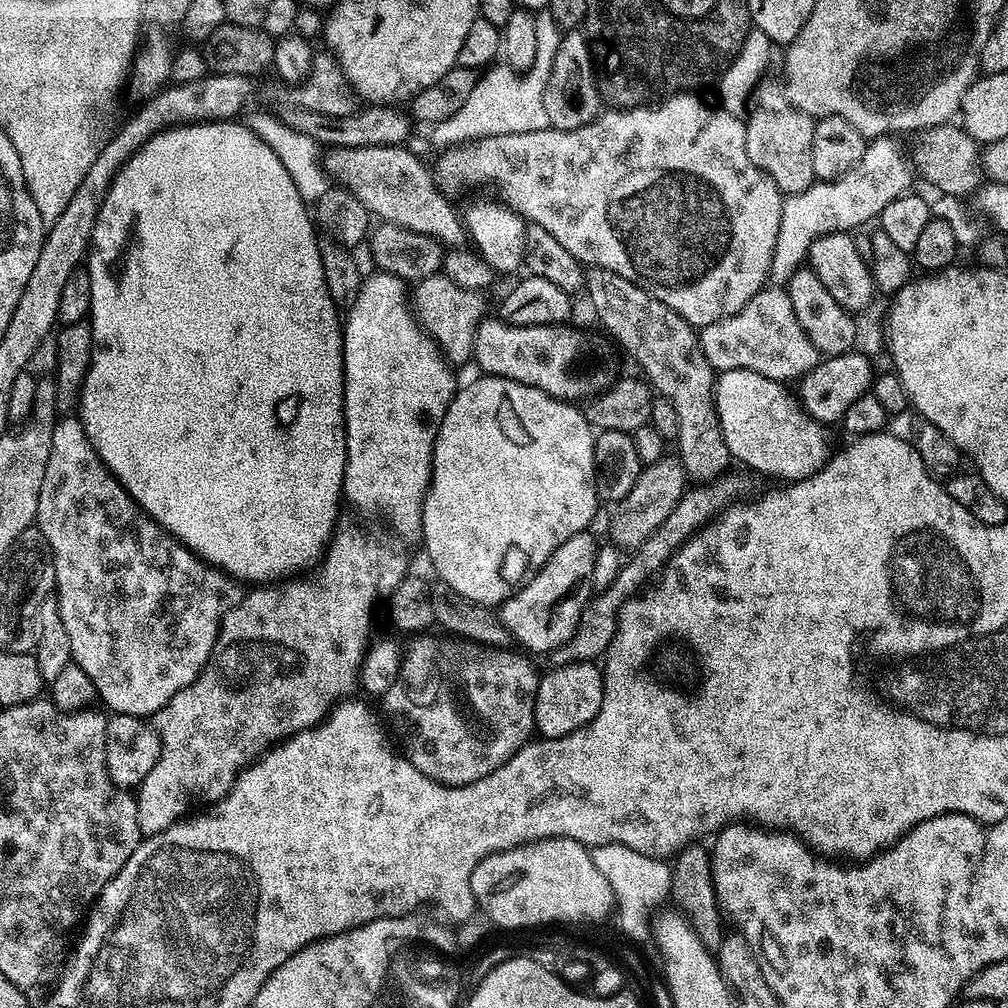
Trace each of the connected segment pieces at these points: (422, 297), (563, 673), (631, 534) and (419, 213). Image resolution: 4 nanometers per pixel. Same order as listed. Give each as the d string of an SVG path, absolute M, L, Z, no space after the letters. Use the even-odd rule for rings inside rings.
M437 274L419 281L410 296L416 323L427 332L429 338L440 347L440 352L453 366L469 363L474 350L474 334L486 318L484 292L462 290L456 282L443 274Z
M587 660L577 664L561 664L550 668L550 672L544 672L540 677L538 694L534 702L534 722L536 723L536 732L543 739L557 740L563 736L569 736L574 730L586 726L598 714L602 706L604 697L604 674L599 663Z
M666 454L658 462L641 467L640 477L634 482L630 494L626 498L615 501L612 512L612 521L608 524L608 532L611 543L615 544L617 549L635 550L670 518L670 510L678 506L686 487L686 477L684 467L680 461L679 455Z
M366 146L365 148L328 148L322 163L329 177L337 185L352 192L369 210L373 217L381 216L383 223L397 224L417 234L428 235L443 246L460 246L465 243L466 229L458 208L451 204L449 197L440 191L440 185L431 167L421 157L415 156L406 146Z

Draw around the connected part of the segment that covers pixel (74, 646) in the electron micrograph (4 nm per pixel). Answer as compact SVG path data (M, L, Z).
M72 414L57 419L54 426L50 458L46 462L46 478L42 478L42 494L38 494L38 514L35 527L42 530L52 551L54 574L56 575L54 607L60 614L59 627L66 630L66 640L70 642L71 663L86 670L86 678L90 678L90 682L94 682L97 697L102 704L104 700L105 706L103 705L103 707L105 709L112 708L108 710L141 718L155 717L156 712L162 710L162 706L166 706L166 702L170 702L170 698L174 698L174 694L178 694L178 690L186 690L186 686L190 686L190 682L194 682L200 677L200 672L206 666L206 662L214 650L214 642L220 633L220 623L223 622L224 615L235 607L242 597L241 581L229 576L221 568L205 564L181 540L170 535L163 526L145 514L130 498L127 490L120 485L116 475L102 462L102 458L98 458L90 438L86 438L86 430L82 426L82 422Z

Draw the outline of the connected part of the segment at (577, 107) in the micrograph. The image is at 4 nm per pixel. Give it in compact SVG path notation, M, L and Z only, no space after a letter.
M568 30L555 41L552 69L544 81L544 105L549 125L558 130L578 130L599 118L602 97L598 87L598 73L592 59L592 46L580 30Z

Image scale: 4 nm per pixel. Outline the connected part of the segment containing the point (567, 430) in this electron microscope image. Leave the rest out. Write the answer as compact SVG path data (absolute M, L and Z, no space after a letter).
M481 375L480 380L468 384L457 391L456 397L450 402L446 410L446 418L442 418L442 426L438 430L438 438L434 442L432 455L432 481L424 499L424 513L422 514L422 545L428 551L428 560L437 572L439 583L450 586L462 598L475 604L485 606L499 606L514 595L566 542L566 538L574 538L574 534L585 531L588 523L596 516L596 467L594 466L594 429L584 417L583 411L575 403L559 400L534 386L526 386L522 382L514 382L510 378Z

